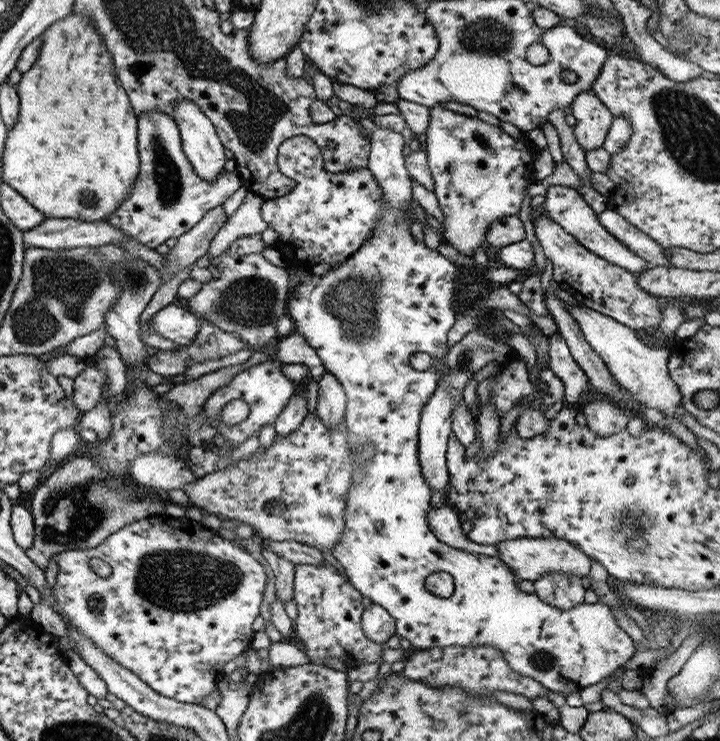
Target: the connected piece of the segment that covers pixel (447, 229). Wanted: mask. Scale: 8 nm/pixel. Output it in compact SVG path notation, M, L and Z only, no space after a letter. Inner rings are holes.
M441 105L428 109L428 125L421 140L434 182L432 191L441 212L444 212L444 218L439 221L442 230L441 241L471 257L473 251L486 241L484 234L493 220L517 215L526 186L533 180L525 177L525 169L531 167L535 159L534 151L525 141L513 140L497 125L489 125L477 117L459 114Z

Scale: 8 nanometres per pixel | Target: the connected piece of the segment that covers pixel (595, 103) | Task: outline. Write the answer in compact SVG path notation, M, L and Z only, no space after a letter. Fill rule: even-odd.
M591 89L580 92L570 106L576 120L572 131L577 146L583 152L601 148L614 116Z

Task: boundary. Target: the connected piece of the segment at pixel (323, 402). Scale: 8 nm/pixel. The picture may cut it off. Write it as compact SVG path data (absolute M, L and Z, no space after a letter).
M327 371L318 381L316 406L314 412L328 429L343 423L346 396L339 381Z

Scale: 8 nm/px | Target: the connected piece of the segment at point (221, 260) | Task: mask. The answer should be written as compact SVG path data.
M225 251L219 256L211 257L206 268L211 273L211 280L203 282L201 288L187 299L186 310L197 320L209 322L223 332L237 336L250 349L258 349L276 338L276 323L286 314L286 301L290 290L287 288L288 272L286 268L269 263L261 253L230 253Z

